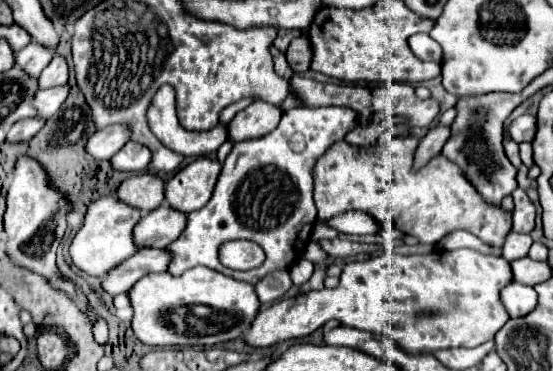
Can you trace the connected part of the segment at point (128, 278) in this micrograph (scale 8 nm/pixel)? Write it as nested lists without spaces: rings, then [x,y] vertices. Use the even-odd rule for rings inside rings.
[[[139,248],[131,258],[123,260],[119,266],[111,268],[101,276],[101,288],[109,296],[117,296],[121,292],[129,292],[131,286],[149,272],[167,270],[167,254],[157,248]]]

